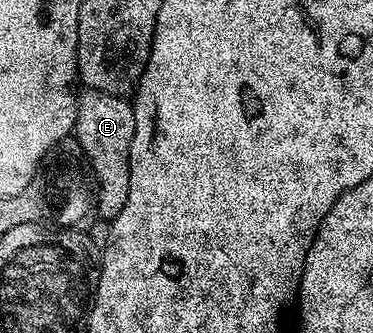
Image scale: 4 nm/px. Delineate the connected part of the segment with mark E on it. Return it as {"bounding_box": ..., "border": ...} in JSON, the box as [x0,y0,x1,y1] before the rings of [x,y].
{"bounding_box":[73,90,135,222],"border":[[[92,90],[82,91],[77,98],[77,121],[73,132],[75,137],[77,136],[76,147],[83,153],[91,172],[93,167],[93,172],[97,175],[95,212],[98,212],[105,222],[111,222],[127,203],[129,151],[131,138],[135,134],[135,114],[132,103],[124,96],[112,96],[106,92]]]}

